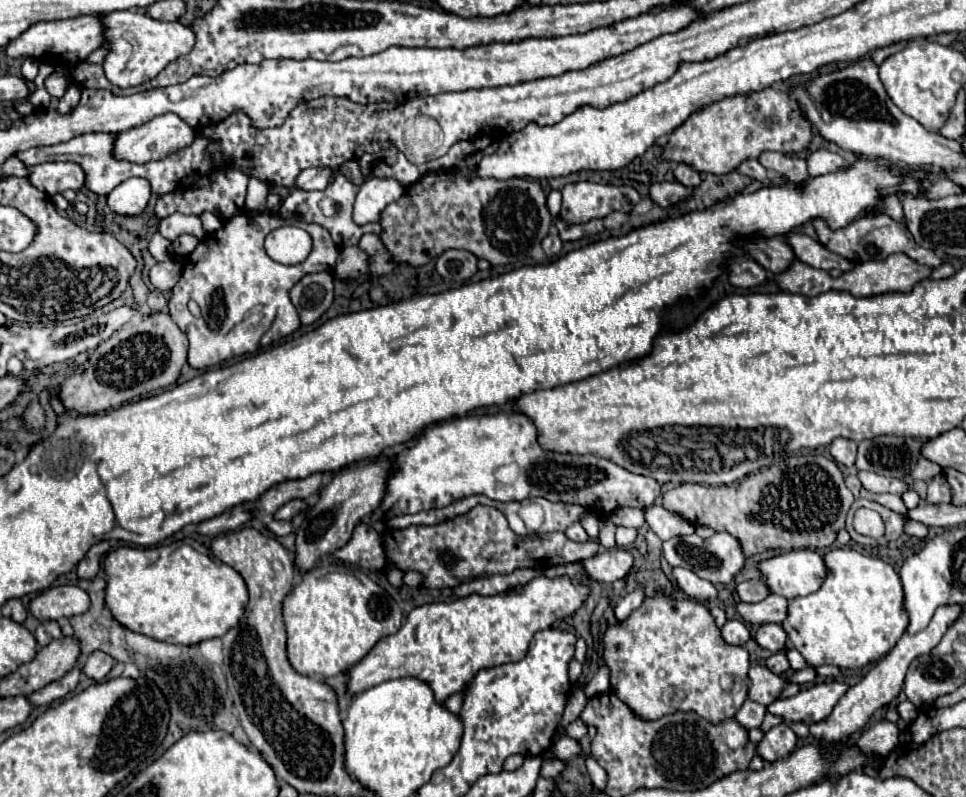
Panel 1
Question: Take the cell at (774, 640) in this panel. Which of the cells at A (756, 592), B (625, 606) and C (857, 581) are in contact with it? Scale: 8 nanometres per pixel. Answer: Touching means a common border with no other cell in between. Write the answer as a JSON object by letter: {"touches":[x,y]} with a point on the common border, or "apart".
{"A":"apart","B":"apart","C":{"touches":[786,633]}}

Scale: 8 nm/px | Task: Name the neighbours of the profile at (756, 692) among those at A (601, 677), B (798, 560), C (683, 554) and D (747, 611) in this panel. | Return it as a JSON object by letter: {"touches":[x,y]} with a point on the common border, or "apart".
{"A":"apart","B":"apart","C":"apart","D":"apart"}

